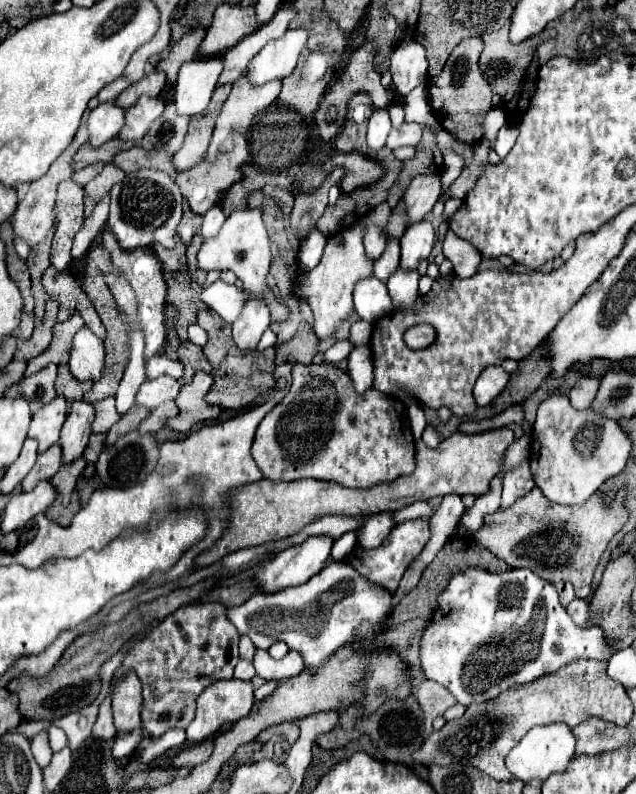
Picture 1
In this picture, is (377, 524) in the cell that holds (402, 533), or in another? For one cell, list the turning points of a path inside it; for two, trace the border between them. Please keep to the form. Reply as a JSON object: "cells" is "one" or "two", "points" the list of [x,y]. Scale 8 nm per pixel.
{"cells":"two","points":[[358,546],[364,549],[378,548],[385,541],[385,538],[389,536],[390,531],[396,524]]}

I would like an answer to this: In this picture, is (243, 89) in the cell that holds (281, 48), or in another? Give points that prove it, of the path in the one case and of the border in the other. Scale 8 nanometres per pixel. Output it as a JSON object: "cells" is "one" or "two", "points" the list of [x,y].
{"cells":"two","points":[[248,69],[250,72],[250,81],[254,85],[265,85],[267,82],[272,82],[278,79],[281,79],[282,81]]}

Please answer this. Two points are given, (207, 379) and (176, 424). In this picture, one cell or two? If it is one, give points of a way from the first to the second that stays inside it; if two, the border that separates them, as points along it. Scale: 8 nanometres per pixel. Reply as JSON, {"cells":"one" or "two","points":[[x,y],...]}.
{"cells":"one","points":[[192,404]]}

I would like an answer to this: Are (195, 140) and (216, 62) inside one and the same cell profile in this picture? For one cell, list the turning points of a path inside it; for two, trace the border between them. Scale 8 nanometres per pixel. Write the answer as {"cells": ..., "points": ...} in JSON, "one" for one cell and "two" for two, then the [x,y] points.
{"cells":"two","points":[[190,117],[201,114],[201,112],[207,109],[218,85]]}

